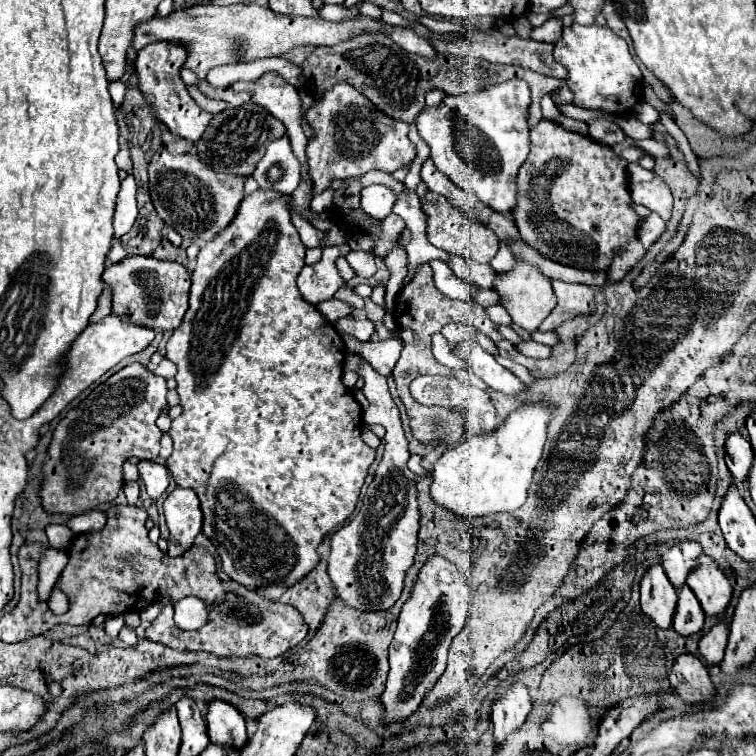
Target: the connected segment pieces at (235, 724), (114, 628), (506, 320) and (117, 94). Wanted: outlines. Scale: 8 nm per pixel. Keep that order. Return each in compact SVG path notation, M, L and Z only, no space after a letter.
M221 700L209 704L207 732L211 742L219 742L221 746L239 746L239 750L249 740L245 732L245 718L237 712L237 708Z
M124 615L109 616L103 626L107 635L112 639L118 639L119 631L124 625Z
M501 305L489 306L485 309L485 311L495 324L502 324L507 326L512 324L511 317Z
M113 82L109 84L109 94L113 98L115 108L119 108L123 104L123 96L125 96L125 84L123 82Z

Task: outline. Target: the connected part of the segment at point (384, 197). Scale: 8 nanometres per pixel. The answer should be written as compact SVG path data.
M373 184L361 190L361 208L373 218L385 218L391 214L395 204L395 194L381 184Z

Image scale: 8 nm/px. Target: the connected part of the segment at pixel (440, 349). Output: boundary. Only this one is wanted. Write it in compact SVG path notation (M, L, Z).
M440 332L433 334L431 341L433 356L439 363L452 369L462 369L466 366L464 361L458 358L454 353L451 353L451 348L447 340L445 340Z

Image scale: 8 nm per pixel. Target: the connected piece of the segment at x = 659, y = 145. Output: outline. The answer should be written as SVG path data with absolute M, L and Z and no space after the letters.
M643 140L643 142L637 142L643 150L647 150L653 158L669 158L671 156L671 150L665 142L657 142L657 140Z

